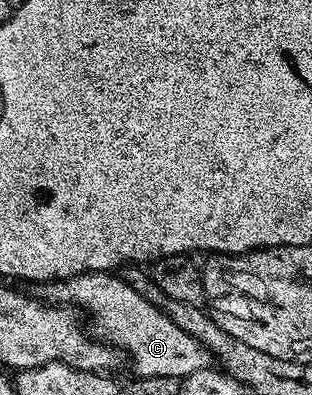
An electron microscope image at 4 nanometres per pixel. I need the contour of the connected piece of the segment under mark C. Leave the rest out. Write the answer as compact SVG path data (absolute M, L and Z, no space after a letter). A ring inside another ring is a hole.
M85 271L70 279L58 279L40 288L39 295L50 305L68 305L78 312L89 314L88 322L97 323L96 334L104 342L129 354L133 367L139 374L150 379L176 379L210 366L209 351L191 333L183 333L175 321L155 306L144 295L140 295L117 273L108 271Z

